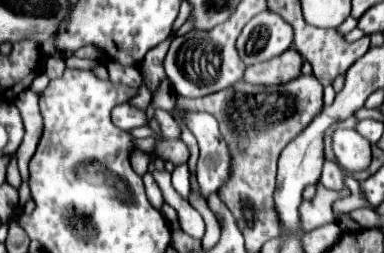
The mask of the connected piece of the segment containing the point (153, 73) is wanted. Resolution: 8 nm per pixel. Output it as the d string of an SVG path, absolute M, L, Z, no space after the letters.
M172 30L168 38L160 45L156 45L156 49L150 49L144 57L144 61L140 63L140 71L144 81L148 81L148 89L156 89L156 85L164 79L164 69L162 69L162 61L166 56L166 49L170 46L170 41L174 37L175 30Z

